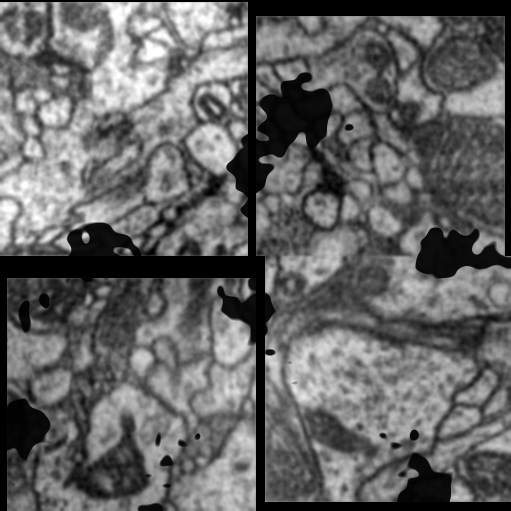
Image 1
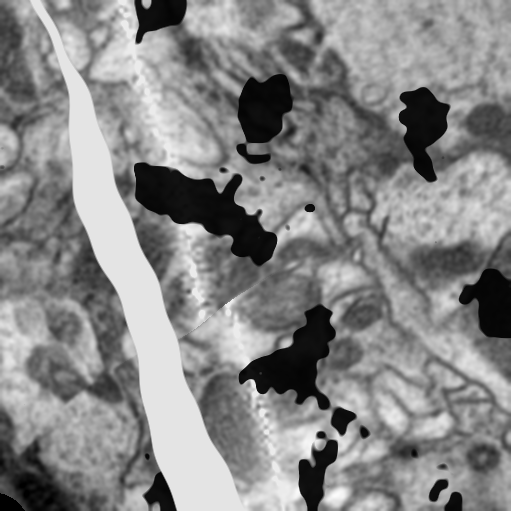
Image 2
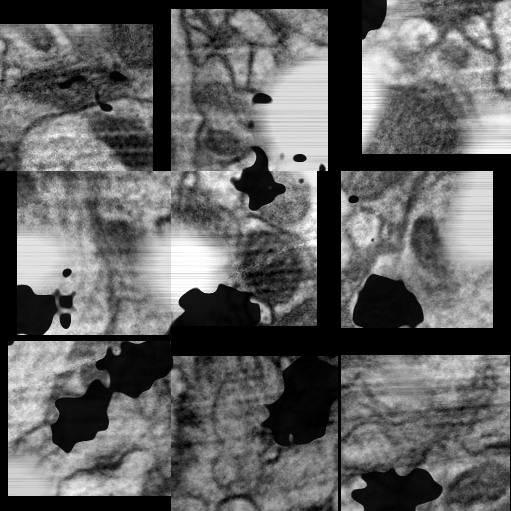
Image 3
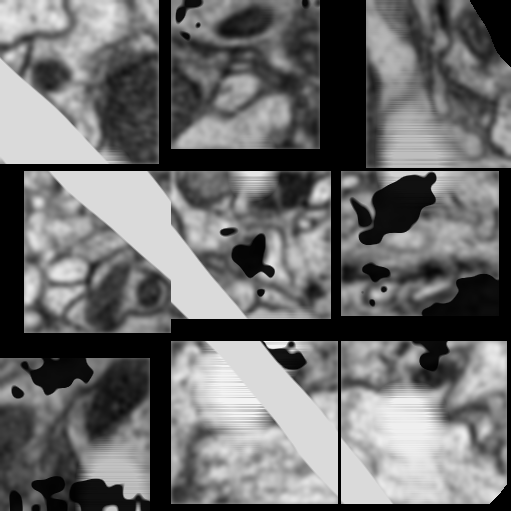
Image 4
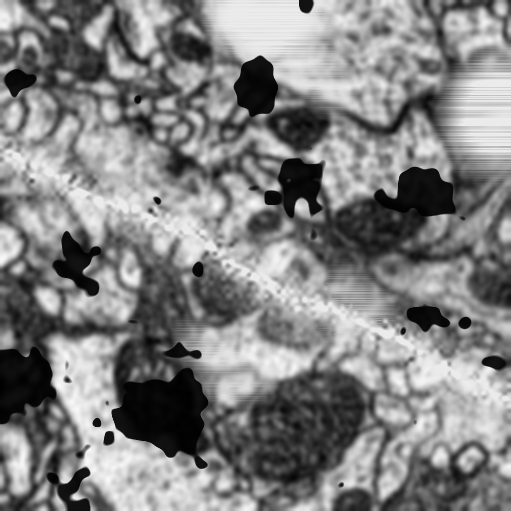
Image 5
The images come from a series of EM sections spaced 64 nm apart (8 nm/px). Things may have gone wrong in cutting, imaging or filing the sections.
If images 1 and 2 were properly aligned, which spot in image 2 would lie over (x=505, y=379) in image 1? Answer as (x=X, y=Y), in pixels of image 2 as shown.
(x=346, y=173)

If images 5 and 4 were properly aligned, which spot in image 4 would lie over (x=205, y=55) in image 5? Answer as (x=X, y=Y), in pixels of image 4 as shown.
(x=418, y=377)

